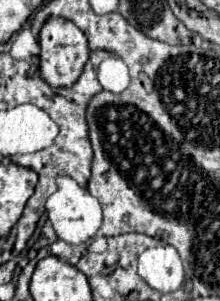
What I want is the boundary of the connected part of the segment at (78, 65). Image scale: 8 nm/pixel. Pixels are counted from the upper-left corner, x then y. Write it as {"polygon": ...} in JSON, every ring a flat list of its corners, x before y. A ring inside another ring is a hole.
{"polygon":[[50,17,44,23,42,31,40,31,40,47,42,47,42,53,40,53,42,79,46,83,50,83,52,87,70,87,70,85,74,85,76,79,80,77,86,61,88,61,88,55,90,55,86,35,68,19]]}

